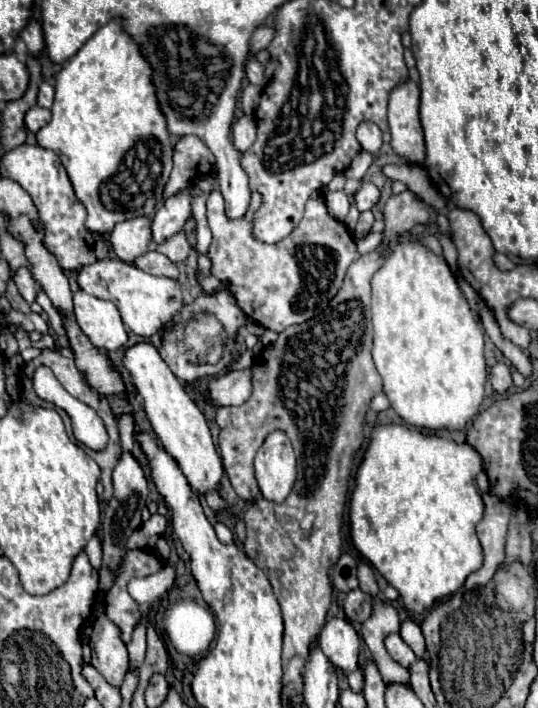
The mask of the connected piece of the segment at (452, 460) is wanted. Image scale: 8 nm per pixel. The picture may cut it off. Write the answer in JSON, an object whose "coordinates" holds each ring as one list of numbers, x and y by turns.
{"coordinates":[[396,424,378,426,372,432,370,446,356,472,356,488,354,488,352,500,350,500,350,526,352,526,350,534,352,534,352,542,358,548,358,552,386,578,386,582,390,586,394,586,400,592,400,598,402,598,406,610,412,614,422,614,428,608,432,608,434,602,460,592,466,582,466,576,470,576,470,572,476,572,482,566,482,546,476,536,476,524,484,516,484,500,482,500,482,494,478,492,478,488,474,486,474,474,478,474,478,472,482,472,482,458,478,456,478,452,474,448,470,448,470,444,456,444,454,440,440,438,440,436,424,436,418,430,406,428,406,426,396,426]]}

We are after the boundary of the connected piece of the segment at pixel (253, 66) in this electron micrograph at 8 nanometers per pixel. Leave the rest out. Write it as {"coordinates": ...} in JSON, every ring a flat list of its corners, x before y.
{"coordinates":[[252,58,252,60,248,60,248,62,246,62,246,76,248,76,250,84,256,84,256,86,260,86,260,88,264,88,264,86,266,86,264,66,262,66,256,58]]}

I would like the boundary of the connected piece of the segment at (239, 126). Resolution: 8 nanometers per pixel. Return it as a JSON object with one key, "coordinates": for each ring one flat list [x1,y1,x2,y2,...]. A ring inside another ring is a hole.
{"coordinates":[[242,116,234,122,232,126,232,138,234,138,234,146,244,152,254,144,256,138,256,120,254,116]]}

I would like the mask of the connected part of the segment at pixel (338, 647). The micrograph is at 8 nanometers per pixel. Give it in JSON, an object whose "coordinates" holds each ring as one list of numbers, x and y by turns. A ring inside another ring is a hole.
{"coordinates":[[332,618,322,626,318,638,320,650,326,658,346,674,358,668,358,654,360,654,360,636,354,626,344,618]]}

